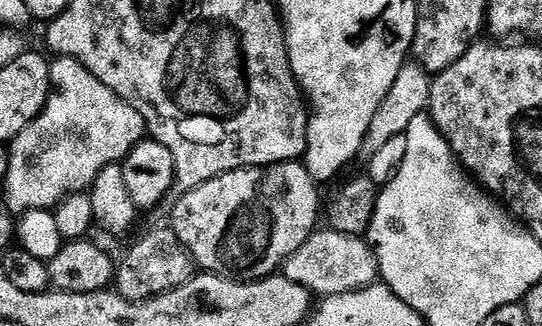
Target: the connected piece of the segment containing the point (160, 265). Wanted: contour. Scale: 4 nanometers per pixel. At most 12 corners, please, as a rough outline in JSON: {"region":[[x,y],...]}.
{"region":[[174,227],[147,232],[117,264],[136,304],[185,286],[195,259]]}

